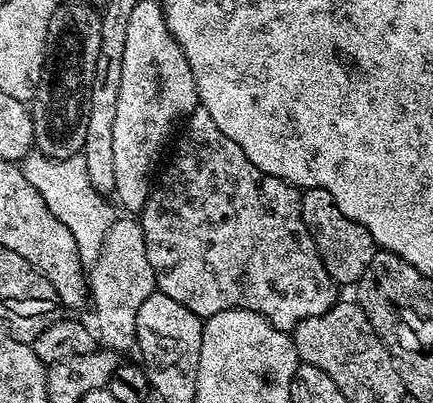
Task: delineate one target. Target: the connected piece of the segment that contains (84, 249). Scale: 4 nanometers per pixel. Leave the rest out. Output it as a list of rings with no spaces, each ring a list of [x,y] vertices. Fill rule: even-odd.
[[[31,154],[22,161],[21,167],[33,190],[45,198],[45,206],[49,206],[49,210],[53,210],[53,214],[57,214],[65,226],[69,226],[69,234],[73,234],[73,242],[77,242],[77,254],[81,254],[81,263],[85,266],[95,264],[101,254],[105,234],[109,234],[117,212],[103,201],[106,199],[96,190],[93,182],[89,182],[82,154],[64,160],[51,160],[48,156]]]

